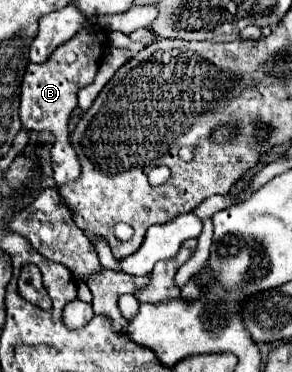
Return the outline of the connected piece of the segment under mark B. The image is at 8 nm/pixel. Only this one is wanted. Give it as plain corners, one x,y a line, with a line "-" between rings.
97,25
83,27
69,43
63,43
57,47
57,51
51,55
51,59
43,65
29,63
23,85
21,85
21,105
19,105
19,117
21,123
31,131
51,131
55,135
55,145
51,149
51,165
53,165
53,179
57,185
75,181
81,173
79,159
69,143
69,131
67,121
73,109
77,107
77,91
89,83
93,83
97,69
101,65
101,57
105,53
107,33
99,29

